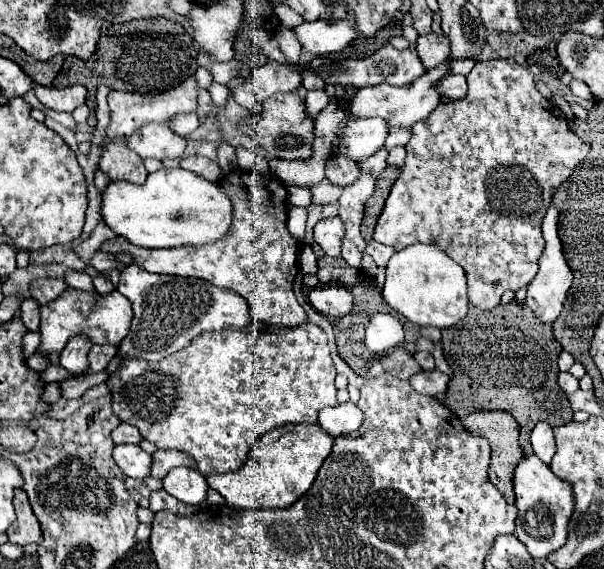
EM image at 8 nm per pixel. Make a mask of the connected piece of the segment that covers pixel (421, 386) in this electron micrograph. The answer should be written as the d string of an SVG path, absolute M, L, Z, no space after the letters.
M436 370L433 371L418 371L416 375L412 375L410 379L410 385L422 393L422 395L438 395L438 393L444 393L446 391L446 383L448 383L448 377L444 373Z

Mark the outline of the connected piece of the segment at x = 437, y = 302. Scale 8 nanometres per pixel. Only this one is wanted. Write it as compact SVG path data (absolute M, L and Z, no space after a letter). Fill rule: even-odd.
M410 245L396 251L386 265L386 281L382 289L384 301L398 309L408 321L424 327L446 329L464 319L468 309L466 277L462 267L434 245Z

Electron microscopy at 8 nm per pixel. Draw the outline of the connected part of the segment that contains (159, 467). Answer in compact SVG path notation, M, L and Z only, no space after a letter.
M168 449L168 451L156 451L154 455L154 463L152 463L152 477L162 479L170 469L174 467L194 467L196 469L196 461L190 455L184 455L182 451L176 449Z

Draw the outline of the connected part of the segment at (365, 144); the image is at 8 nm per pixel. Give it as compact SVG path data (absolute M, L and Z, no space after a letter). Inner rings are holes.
M348 119L342 131L340 153L362 161L384 145L388 133L388 123L384 123L384 119Z

